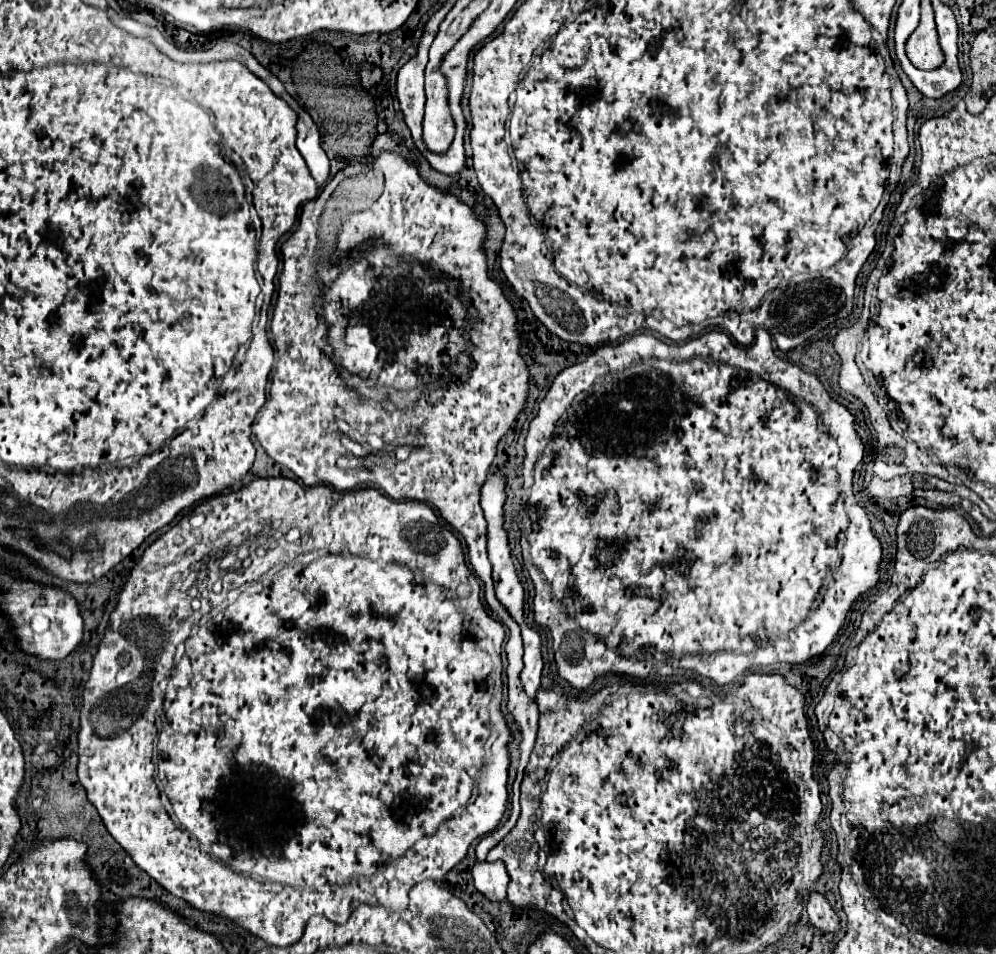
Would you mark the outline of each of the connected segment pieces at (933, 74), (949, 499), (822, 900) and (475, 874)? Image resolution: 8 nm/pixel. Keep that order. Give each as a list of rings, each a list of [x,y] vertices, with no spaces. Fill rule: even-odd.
[[[896,36],[896,58],[902,64],[902,70],[908,74],[912,84],[928,98],[940,98],[946,92],[956,90],[962,82],[962,72],[956,58],[958,50],[954,50],[954,46],[942,46],[942,52],[944,52],[944,62],[938,68],[920,70],[908,60],[904,46],[900,46],[900,36]]]
[[[916,488],[914,490],[914,496],[920,496],[932,504],[938,504],[938,506],[964,506],[966,502],[956,496],[956,494],[950,494],[950,492],[942,492],[942,490],[926,490],[926,488]]]
[[[812,892],[810,898],[808,898],[808,904],[806,904],[806,912],[808,912],[808,918],[814,926],[822,928],[822,930],[828,930],[828,932],[836,932],[840,928],[840,920],[838,920],[838,914],[834,912],[834,908],[830,906],[828,898],[820,892]]]
[[[476,860],[472,868],[472,878],[474,886],[488,896],[490,900],[504,900],[506,898],[506,886],[508,886],[508,872],[502,860],[496,862],[486,862],[486,860]]]

